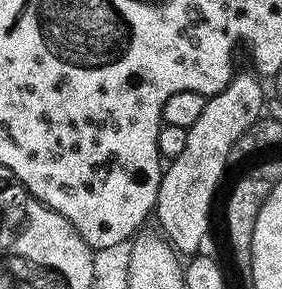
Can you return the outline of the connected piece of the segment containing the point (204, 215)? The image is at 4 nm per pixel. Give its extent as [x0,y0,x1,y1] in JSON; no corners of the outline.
[155,71,265,257]

